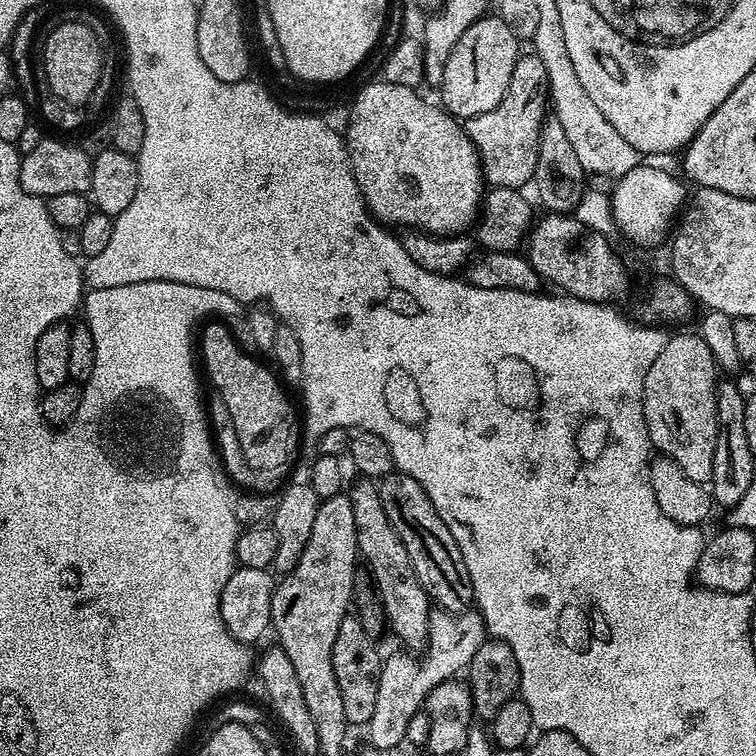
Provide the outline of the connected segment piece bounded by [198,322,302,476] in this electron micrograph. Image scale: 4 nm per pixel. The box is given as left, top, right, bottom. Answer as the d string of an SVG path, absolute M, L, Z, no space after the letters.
M205 323L204 333L201 331L198 336L198 356L203 371L204 368L208 371L208 380L216 387L224 403L226 420L236 420L236 432L240 432L240 444L244 444L248 460L252 460L256 468L264 468L264 472L276 472L276 476L280 476L280 472L288 472L284 464L294 464L297 459L296 447L300 444L300 432L302 436L297 405L295 408L288 401L284 393L285 385L271 367L268 369L266 365L259 364L236 345L235 338L228 333L227 323L212 323L216 324Z

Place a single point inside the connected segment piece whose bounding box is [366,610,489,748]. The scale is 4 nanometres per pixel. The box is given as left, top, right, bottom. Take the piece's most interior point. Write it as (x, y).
(405, 683)

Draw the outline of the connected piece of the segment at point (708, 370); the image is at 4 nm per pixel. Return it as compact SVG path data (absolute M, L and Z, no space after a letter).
M695 331L669 335L644 383L644 417L651 447L678 462L699 484L711 481L714 470L717 383L714 354Z

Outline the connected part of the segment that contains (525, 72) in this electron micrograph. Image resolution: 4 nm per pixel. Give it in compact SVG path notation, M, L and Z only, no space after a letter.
M534 54L521 55L514 66L514 74L510 74L510 86L502 102L498 102L494 110L486 110L486 114L478 114L466 122L470 142L480 156L484 179L491 187L523 189L524 183L535 177L538 140L546 119L547 86L542 58Z

